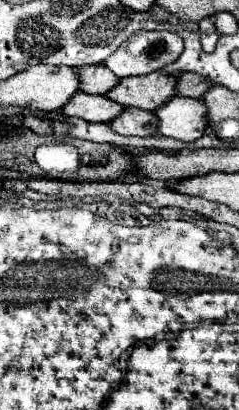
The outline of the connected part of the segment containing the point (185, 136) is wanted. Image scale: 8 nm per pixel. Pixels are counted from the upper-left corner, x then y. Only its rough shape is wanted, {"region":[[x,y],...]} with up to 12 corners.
{"region":[[201,100],[157,108],[159,134],[195,142],[207,132]]}

